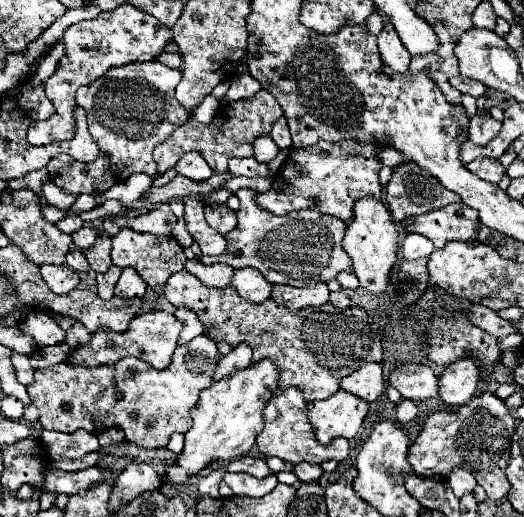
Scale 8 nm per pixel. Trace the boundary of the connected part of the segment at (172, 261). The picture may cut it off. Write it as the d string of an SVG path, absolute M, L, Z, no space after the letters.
M123 228L123 230L119 230L117 236L113 236L111 258L113 258L113 264L119 266L119 268L125 268L125 266L135 268L139 272L139 276L143 276L143 280L155 292L163 292L163 286L165 286L167 278L175 272L181 272L185 268L185 260L187 260L185 254L183 254L183 248L171 236L139 234L131 228Z

